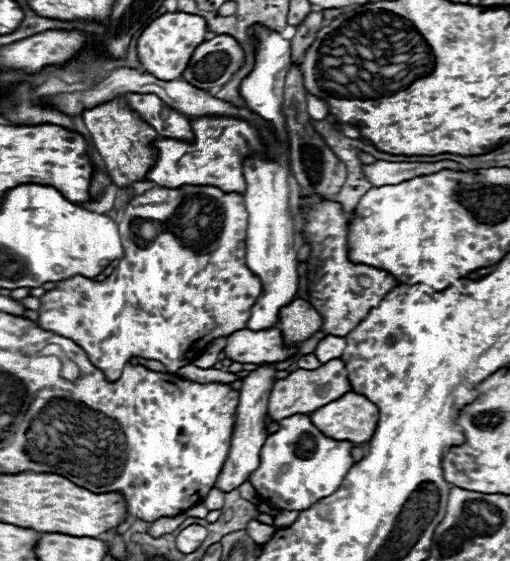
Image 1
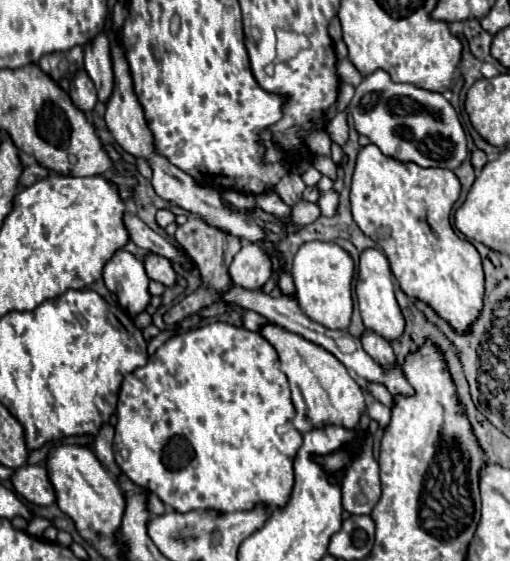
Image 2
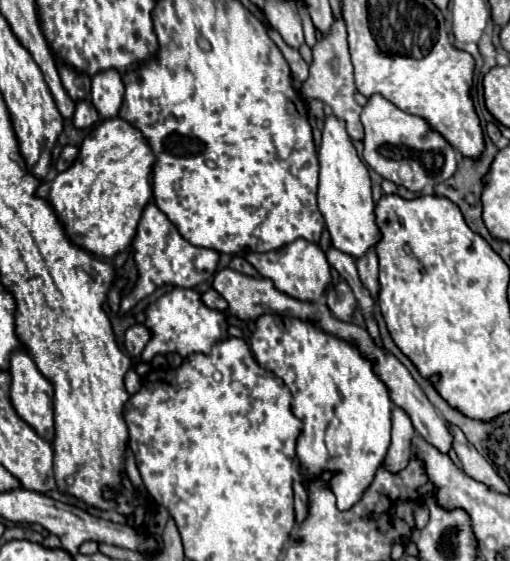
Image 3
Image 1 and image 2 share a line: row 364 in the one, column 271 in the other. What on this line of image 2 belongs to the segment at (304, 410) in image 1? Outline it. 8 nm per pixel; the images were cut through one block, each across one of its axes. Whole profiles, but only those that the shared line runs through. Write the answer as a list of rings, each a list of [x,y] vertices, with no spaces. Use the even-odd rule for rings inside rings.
[[[274,322],[264,324],[258,332],[276,348],[280,362],[282,362],[282,372],[288,378],[290,392],[292,392],[292,404],[296,408],[296,416],[292,418],[290,426],[302,434],[322,428],[326,424],[344,426],[348,430],[358,432],[360,416],[366,412],[366,394],[358,386],[358,382],[348,374],[346,366],[322,346],[294,332],[288,332]]]

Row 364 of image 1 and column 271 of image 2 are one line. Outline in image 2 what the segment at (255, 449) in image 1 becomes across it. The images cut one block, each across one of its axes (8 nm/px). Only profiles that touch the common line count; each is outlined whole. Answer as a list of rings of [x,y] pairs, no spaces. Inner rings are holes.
[[[246,242],[232,262],[232,280],[246,290],[258,290],[272,276],[272,262],[268,252],[254,242]]]

